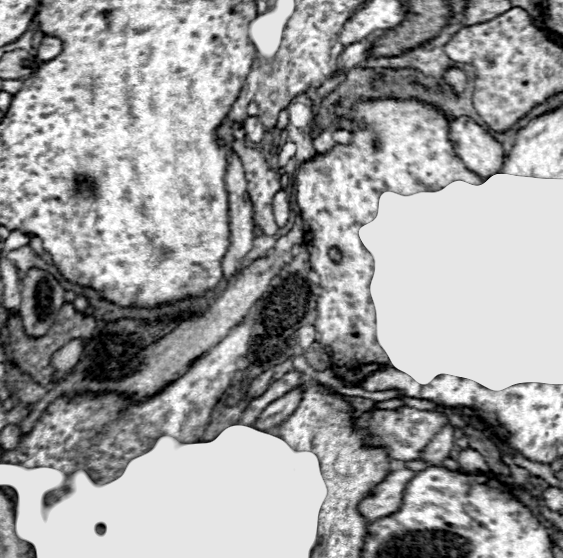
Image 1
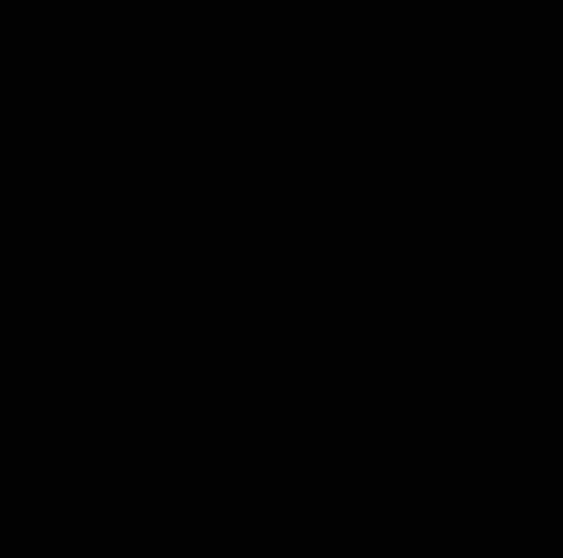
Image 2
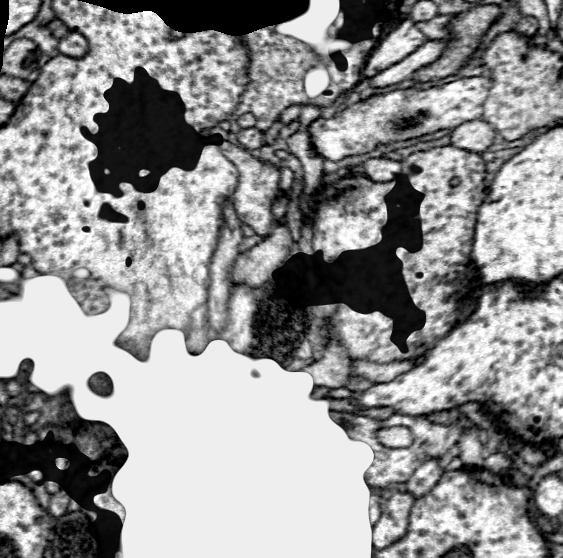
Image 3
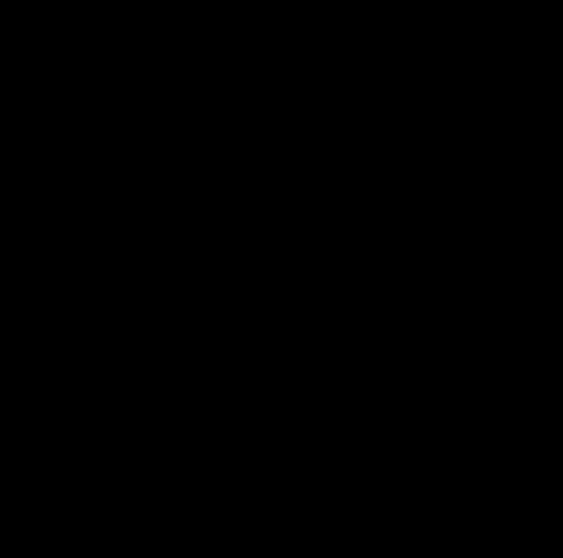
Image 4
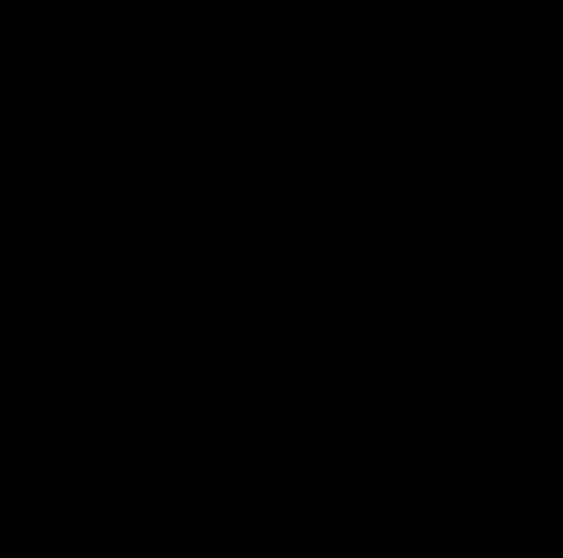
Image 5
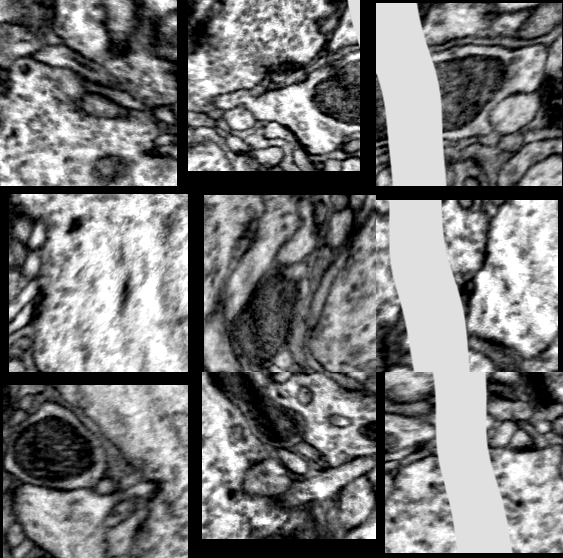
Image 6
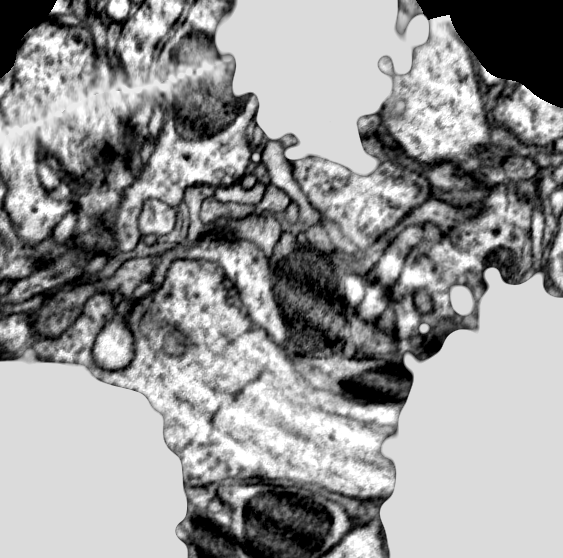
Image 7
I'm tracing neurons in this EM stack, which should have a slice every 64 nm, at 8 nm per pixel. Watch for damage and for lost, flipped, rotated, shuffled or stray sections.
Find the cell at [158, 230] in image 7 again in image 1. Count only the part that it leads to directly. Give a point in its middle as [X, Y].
[255, 130]

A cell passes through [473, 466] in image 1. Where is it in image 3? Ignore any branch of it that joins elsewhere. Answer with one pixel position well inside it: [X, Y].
[470, 450]

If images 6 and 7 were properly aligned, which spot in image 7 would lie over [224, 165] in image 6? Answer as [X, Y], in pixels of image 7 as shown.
[195, 265]

